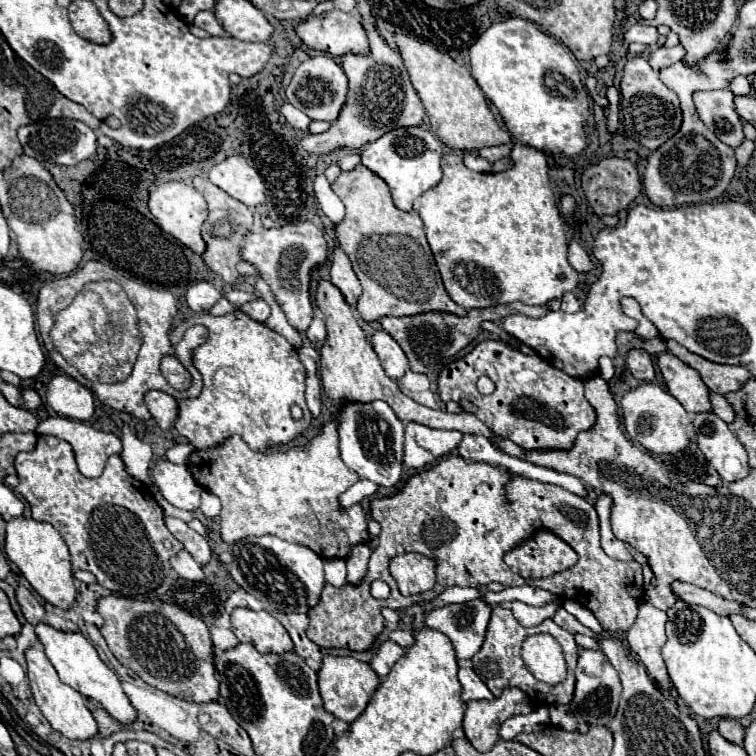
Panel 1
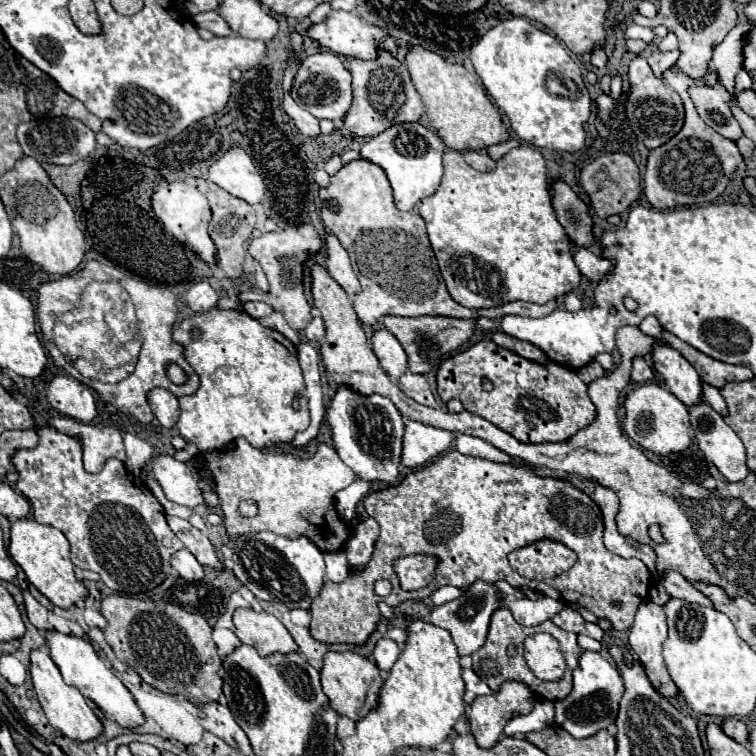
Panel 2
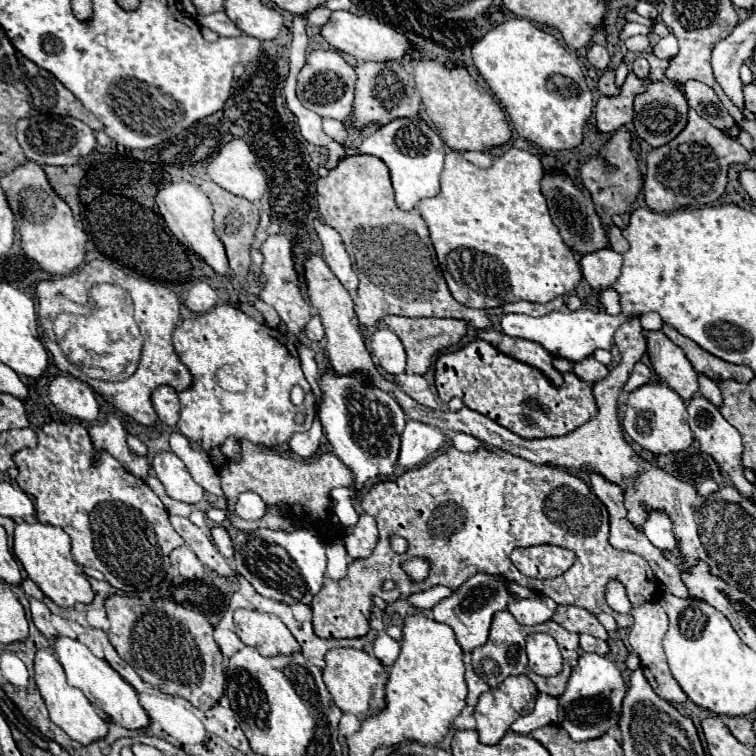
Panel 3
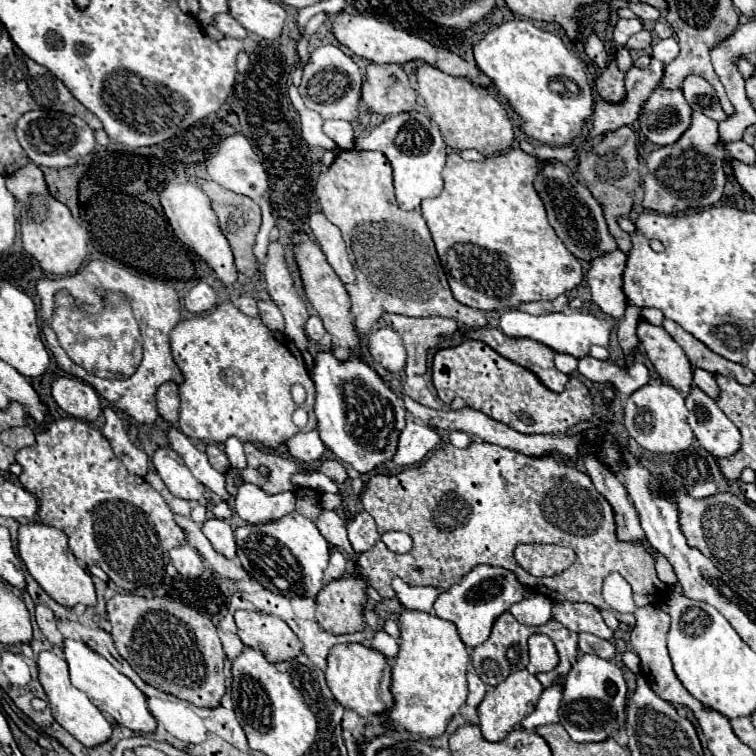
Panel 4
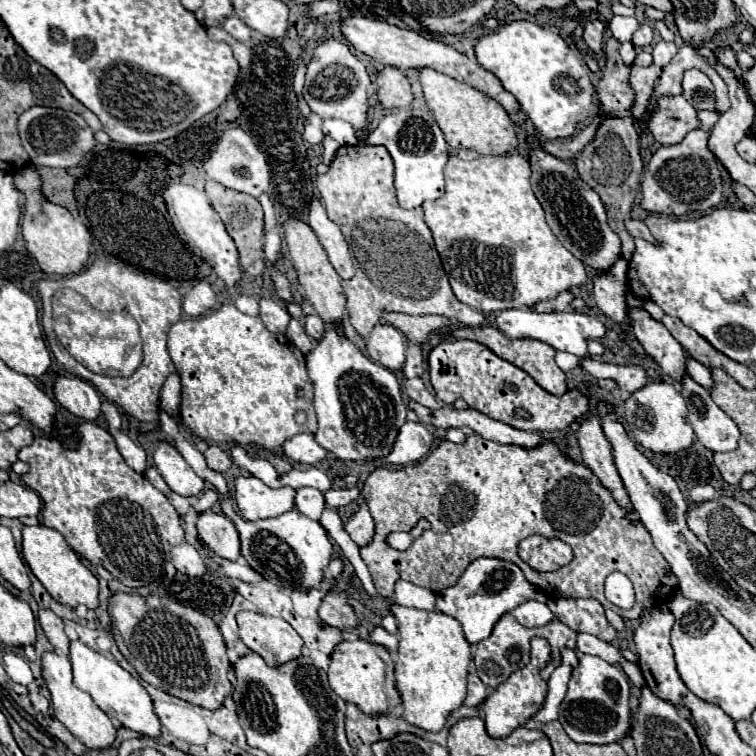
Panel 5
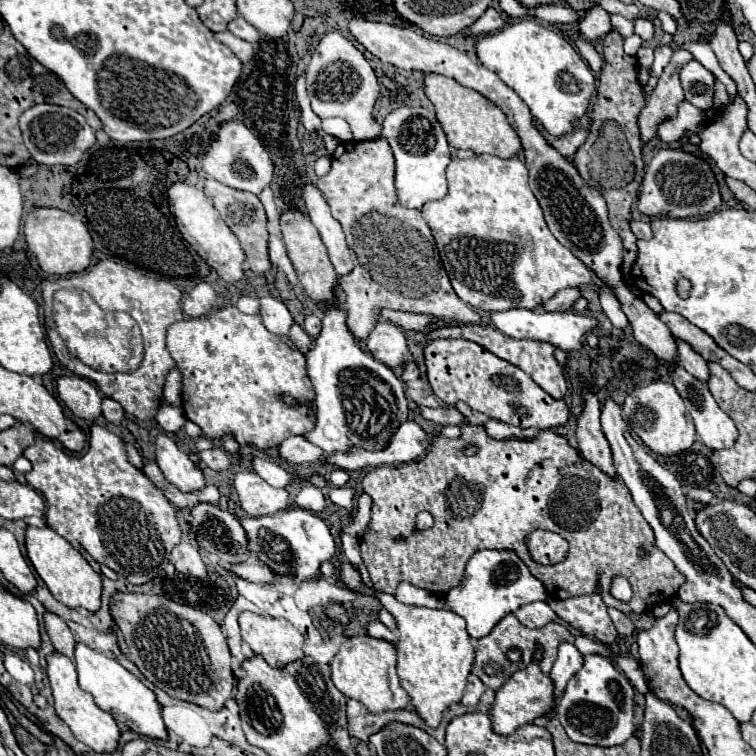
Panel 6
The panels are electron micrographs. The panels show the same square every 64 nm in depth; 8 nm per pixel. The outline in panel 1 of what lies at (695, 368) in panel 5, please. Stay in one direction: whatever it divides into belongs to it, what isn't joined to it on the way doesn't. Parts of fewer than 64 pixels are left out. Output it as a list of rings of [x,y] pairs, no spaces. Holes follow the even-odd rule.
[[[710,392],[710,402],[712,402],[714,414],[718,414],[724,422],[732,422],[734,420],[734,412],[732,412],[732,408],[726,402],[724,396],[716,396],[716,392]]]

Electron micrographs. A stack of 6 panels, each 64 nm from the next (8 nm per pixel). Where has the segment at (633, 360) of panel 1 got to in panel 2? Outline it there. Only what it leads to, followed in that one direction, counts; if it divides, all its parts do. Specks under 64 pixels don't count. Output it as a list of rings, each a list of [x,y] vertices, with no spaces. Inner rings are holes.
[[[643,357],[634,358],[631,381],[642,384],[642,382],[648,382],[648,380],[652,380],[652,368],[648,366],[648,362]]]

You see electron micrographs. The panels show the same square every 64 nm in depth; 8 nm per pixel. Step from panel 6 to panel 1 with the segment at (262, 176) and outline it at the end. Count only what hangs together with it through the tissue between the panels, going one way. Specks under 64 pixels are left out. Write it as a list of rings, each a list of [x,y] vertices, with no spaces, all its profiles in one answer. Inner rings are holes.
[[[232,154],[226,160],[212,166],[210,182],[228,192],[232,198],[244,202],[246,206],[258,206],[266,198],[262,176],[240,154]]]

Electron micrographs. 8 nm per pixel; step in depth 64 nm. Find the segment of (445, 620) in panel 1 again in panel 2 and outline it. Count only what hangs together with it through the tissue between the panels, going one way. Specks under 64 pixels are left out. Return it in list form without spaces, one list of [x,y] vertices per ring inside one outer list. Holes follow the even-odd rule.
[[[476,580],[472,582],[468,588],[466,588],[466,594],[460,596],[460,600],[452,600],[448,604],[442,604],[442,606],[436,606],[432,610],[432,616],[430,616],[430,622],[440,626],[440,628],[446,628],[452,638],[454,638],[454,644],[458,646],[458,652],[460,656],[466,656],[466,654],[472,654],[474,650],[478,650],[484,642],[486,642],[486,634],[488,634],[488,624],[490,624],[490,616],[494,610],[498,610],[502,606],[502,600],[498,598],[498,590],[494,584],[490,582],[484,582],[484,580]]]

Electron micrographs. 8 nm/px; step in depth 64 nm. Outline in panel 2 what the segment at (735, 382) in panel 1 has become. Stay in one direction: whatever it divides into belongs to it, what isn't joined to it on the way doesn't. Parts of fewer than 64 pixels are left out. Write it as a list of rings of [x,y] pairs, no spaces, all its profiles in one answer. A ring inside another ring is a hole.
[[[664,330],[660,336],[666,344],[670,344],[672,348],[676,348],[700,374],[700,378],[716,388],[722,388],[726,382],[742,382],[742,380],[752,380],[754,374],[748,366],[732,366],[732,364],[724,364],[720,360],[714,360],[710,356],[706,356],[704,352],[692,348],[690,344],[684,344],[684,340],[680,340],[678,336],[672,336],[672,332]]]

